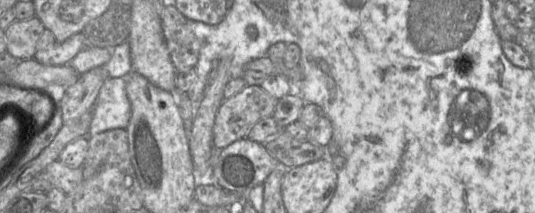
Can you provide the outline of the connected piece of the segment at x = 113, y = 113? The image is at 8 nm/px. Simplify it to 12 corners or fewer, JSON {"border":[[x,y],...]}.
{"border":[[108,77],[88,137],[126,129],[132,111],[125,77]]}

